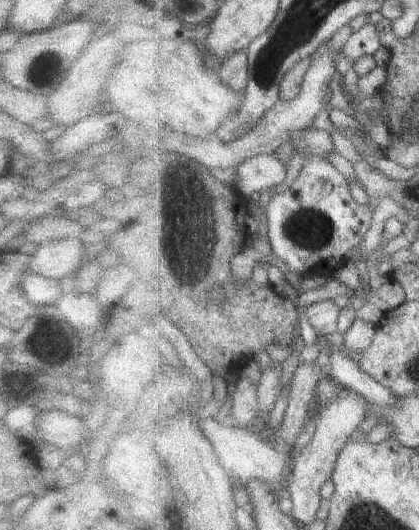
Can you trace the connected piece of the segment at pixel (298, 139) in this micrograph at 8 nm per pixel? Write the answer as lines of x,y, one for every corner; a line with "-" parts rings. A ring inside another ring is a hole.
312,125
297,131
289,143
293,144
292,159
303,155
305,161
309,161
313,157
329,157
336,151
333,134

